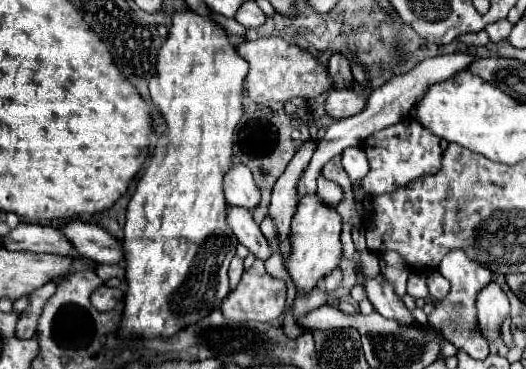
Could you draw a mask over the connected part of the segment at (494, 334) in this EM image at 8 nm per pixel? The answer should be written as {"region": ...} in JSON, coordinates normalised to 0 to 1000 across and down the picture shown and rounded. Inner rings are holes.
{"region":[[[933,764],[926,780],[918,780],[918,791],[911,791],[907,808],[911,889],[930,932],[949,921],[952,878],[964,851],[968,851],[968,813],[960,791],[941,764]]]}

